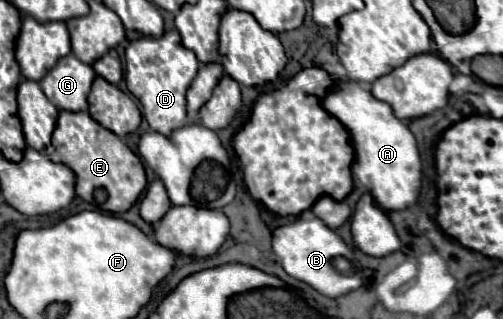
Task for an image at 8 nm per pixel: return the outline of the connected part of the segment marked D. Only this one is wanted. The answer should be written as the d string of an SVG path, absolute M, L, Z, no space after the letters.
M168 31L160 39L142 37L126 47L126 87L142 103L150 127L162 135L186 125L186 91L198 73L196 55L180 41L180 33Z

